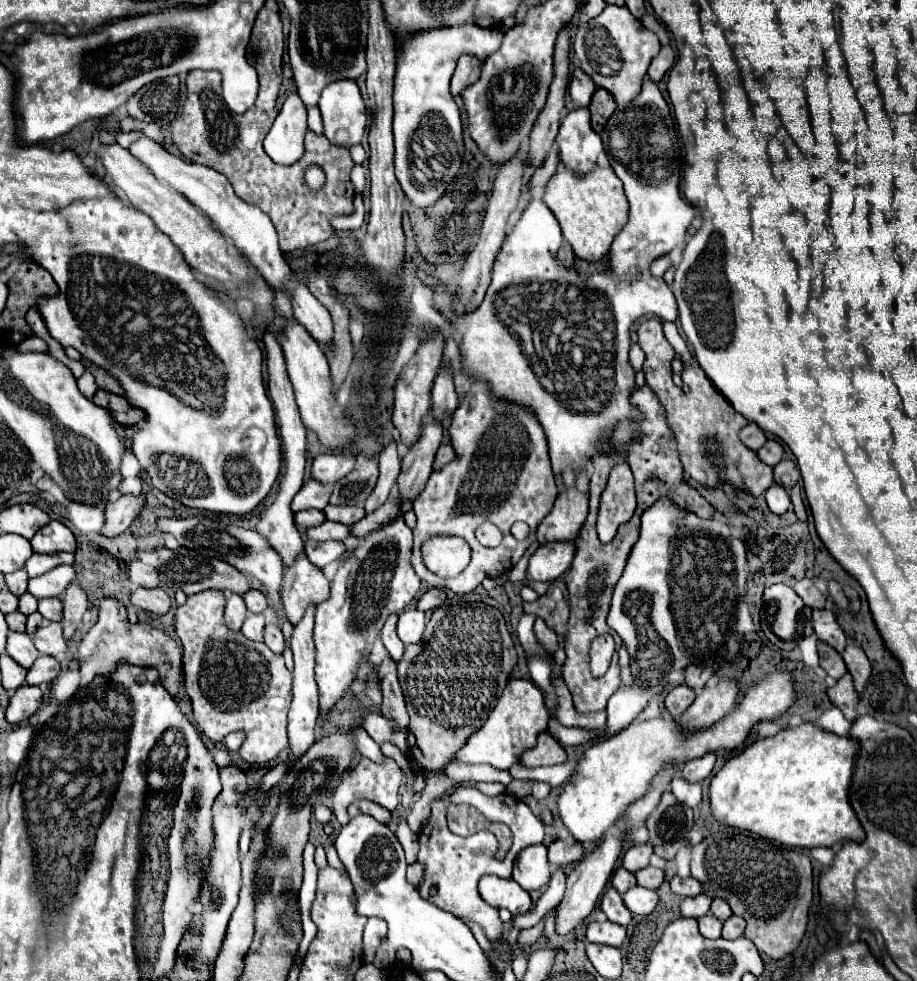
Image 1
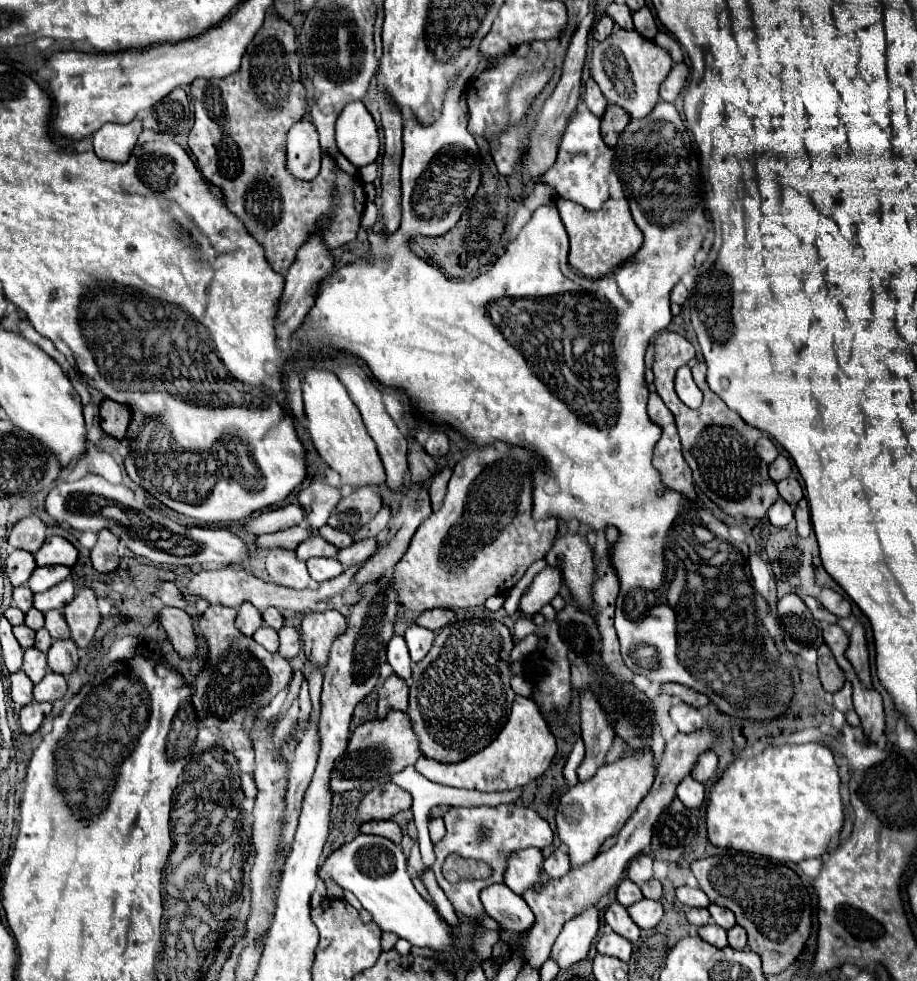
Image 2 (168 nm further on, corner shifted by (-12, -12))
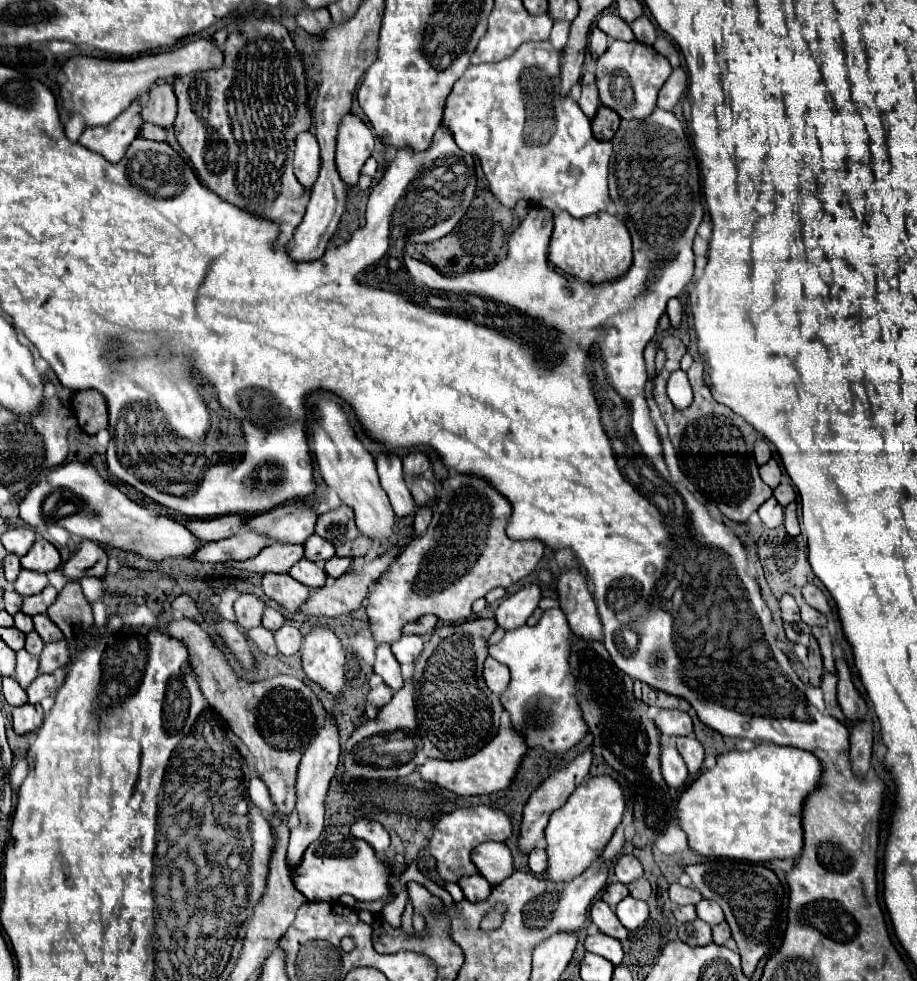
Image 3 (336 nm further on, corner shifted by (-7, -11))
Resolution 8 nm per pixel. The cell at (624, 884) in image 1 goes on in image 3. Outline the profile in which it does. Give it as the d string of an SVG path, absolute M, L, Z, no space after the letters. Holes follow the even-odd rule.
M612 882L612 884L606 886L606 890L604 890L604 894L602 894L602 900L604 900L610 908L614 908L614 906L616 906L620 900L624 900L628 894L630 894L630 892L628 892L628 888L626 888L624 884Z

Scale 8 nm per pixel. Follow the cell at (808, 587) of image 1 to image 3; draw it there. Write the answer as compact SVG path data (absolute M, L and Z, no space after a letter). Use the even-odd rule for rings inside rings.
M806 602L800 604L800 612L802 612L802 620L810 626L826 626L826 616L822 612L818 612L816 608L808 606Z

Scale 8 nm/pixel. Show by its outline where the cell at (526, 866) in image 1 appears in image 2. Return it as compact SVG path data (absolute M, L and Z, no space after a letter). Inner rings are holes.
M535 847L515 851L513 855L509 855L509 863L505 869L503 883L511 891L521 895L525 889L531 889L539 883L541 863L543 863L543 855Z

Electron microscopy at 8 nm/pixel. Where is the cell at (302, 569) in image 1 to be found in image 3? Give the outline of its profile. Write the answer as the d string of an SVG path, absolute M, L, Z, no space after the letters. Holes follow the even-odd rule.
M316 626L302 642L302 668L332 696L342 696L346 652L330 626Z

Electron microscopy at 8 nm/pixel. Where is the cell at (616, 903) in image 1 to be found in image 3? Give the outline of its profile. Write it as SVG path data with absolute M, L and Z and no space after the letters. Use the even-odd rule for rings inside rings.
M596 900L590 908L590 918L592 922L600 928L600 932L612 936L612 938L618 938L620 942L624 942L628 938L628 930L620 924L618 916L614 914L614 910L604 902L604 900Z

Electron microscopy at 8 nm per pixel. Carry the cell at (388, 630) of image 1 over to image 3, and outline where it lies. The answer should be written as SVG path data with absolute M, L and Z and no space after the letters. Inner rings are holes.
M380 644L376 648L376 662L374 662L374 672L384 678L384 682L392 690L400 690L404 684L404 678L400 674L400 662L394 658L392 650L388 644Z

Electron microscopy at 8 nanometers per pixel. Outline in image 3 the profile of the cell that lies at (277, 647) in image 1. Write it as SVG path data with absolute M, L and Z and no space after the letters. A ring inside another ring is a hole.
M286 622L280 630L274 632L274 640L278 646L278 652L284 656L292 656L300 650L300 642L302 642L302 634L296 626L292 626L290 622Z

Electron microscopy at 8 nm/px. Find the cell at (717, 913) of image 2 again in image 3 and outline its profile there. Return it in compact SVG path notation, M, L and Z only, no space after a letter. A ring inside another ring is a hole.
M702 900L702 902L698 902L698 904L696 904L696 912L698 912L698 918L704 920L706 924L710 924L710 926L724 922L724 912L722 912L722 908L720 908L716 902L712 902L712 900Z

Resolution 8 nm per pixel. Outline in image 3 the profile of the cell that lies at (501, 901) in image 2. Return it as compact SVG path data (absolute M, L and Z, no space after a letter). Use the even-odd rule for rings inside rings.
M484 876L462 878L458 884L460 884L460 888L462 888L462 892L464 892L466 900L468 900L468 902L472 902L472 904L486 900L486 898L490 896L490 892L492 892L492 884L488 884Z

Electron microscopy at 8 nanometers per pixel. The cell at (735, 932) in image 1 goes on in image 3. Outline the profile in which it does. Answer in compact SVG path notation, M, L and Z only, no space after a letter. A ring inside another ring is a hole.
M722 922L722 924L712 926L712 936L714 936L714 942L716 942L716 944L724 944L726 940L730 940L730 938L732 938L732 932L730 932L728 924L726 924L726 922Z

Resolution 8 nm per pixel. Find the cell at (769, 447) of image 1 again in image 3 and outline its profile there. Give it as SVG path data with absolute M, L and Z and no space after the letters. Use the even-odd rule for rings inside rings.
M772 458L772 460L766 462L764 466L760 466L760 476L762 476L762 480L764 480L770 488L776 488L776 486L780 484L780 480L782 480L782 470L780 470L778 462Z

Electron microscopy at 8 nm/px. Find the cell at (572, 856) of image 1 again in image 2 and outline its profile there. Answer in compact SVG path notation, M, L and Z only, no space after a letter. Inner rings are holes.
M565 847L555 849L555 851L543 861L543 871L545 871L549 877L561 877L561 875L565 875L569 869L571 869L571 865L569 865L569 855L567 855Z

